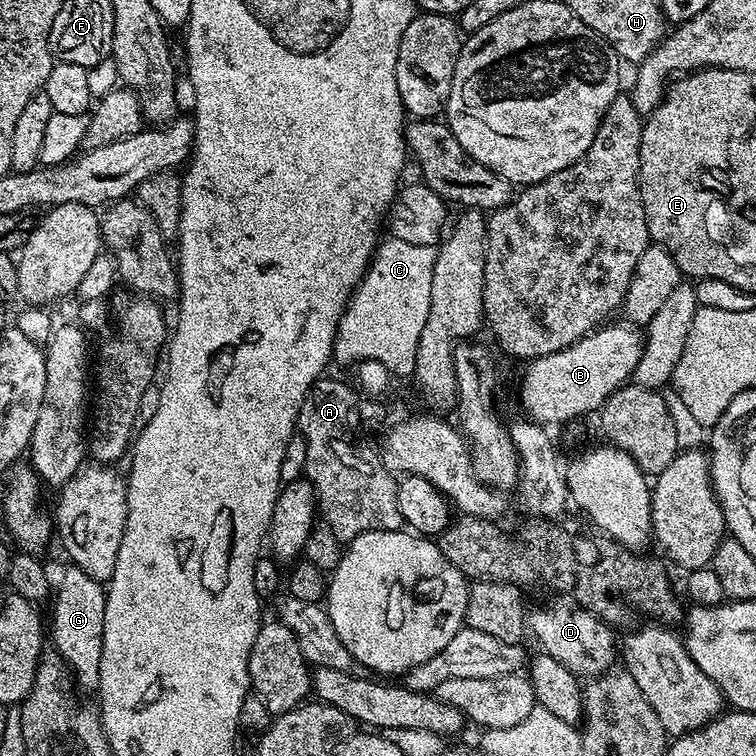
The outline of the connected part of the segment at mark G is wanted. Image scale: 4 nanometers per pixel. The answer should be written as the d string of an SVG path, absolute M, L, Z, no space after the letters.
M68 566L60 576L60 585L55 585L52 604L52 624L50 620L50 644L57 656L68 665L72 679L77 685L95 689L100 683L100 659L102 658L102 638L104 637L104 615L106 614L106 588L101 581L90 578L82 569Z

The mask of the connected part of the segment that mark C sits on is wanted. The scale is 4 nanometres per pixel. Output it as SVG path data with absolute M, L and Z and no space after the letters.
M387 237L373 253L365 276L349 301L348 308L339 322L333 348L333 359L342 364L366 360L368 364L380 365L385 371L400 376L411 375L416 368L418 342L430 310L431 279L433 277L436 248L416 245L404 240Z

